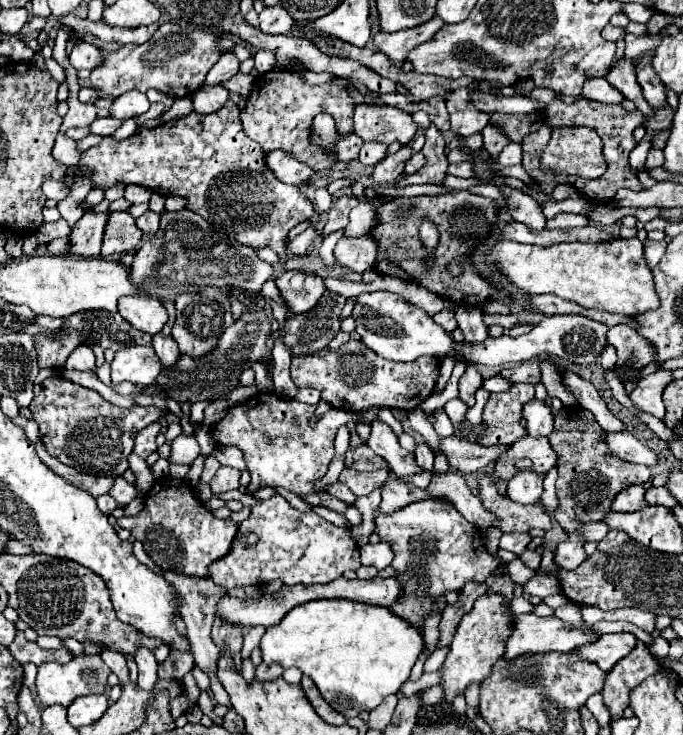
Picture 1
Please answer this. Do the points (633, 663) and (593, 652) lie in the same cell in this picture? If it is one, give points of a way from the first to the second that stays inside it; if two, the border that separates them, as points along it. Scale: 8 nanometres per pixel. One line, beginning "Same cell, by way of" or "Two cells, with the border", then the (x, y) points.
Two cells, with the border (607, 673), (614, 667), (616, 662), (619, 662), (632, 651), (637, 639)

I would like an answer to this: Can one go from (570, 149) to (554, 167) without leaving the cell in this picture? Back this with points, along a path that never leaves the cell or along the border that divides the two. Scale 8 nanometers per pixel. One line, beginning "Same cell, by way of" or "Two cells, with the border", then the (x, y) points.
Same cell, by way of (567, 161)

